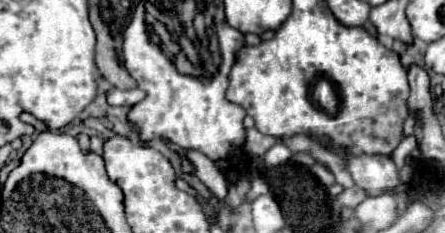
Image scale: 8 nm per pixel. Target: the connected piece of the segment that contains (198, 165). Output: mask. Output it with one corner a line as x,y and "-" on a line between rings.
163,140
163,144
165,144
167,148
171,148
173,152
177,152
181,160
191,162
195,176
197,176
217,198
221,198
221,200
225,198
225,194
227,194
225,174
219,172
217,164
215,164
211,158
207,158
205,154
201,154
201,152
197,152
197,150
183,150
183,148
177,148
177,146
173,146
173,144
167,142
167,140

